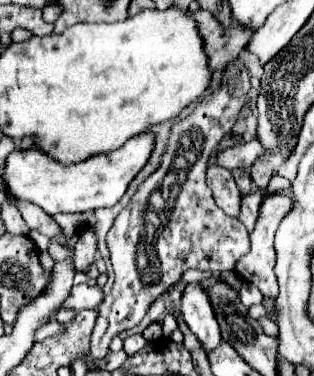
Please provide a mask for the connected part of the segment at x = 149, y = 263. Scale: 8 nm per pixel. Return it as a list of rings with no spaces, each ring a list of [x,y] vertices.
[[[232,62],[224,70],[222,88],[218,92],[210,94],[202,104],[196,106],[196,110],[186,120],[182,120],[180,124],[176,124],[172,128],[168,150],[162,156],[160,168],[148,180],[144,180],[140,184],[140,188],[132,196],[130,204],[116,216],[114,226],[110,228],[110,232],[106,236],[116,282],[112,286],[110,296],[106,296],[98,306],[98,318],[96,318],[96,326],[94,326],[92,340],[90,340],[90,356],[94,360],[102,360],[110,350],[112,338],[128,328],[134,328],[144,318],[150,304],[162,292],[166,292],[172,284],[176,284],[180,280],[182,272],[186,272],[188,268],[212,270],[214,274],[220,274],[224,270],[236,270],[238,260],[248,254],[250,238],[248,238],[244,224],[240,224],[240,220],[236,220],[236,218],[226,216],[216,206],[212,192],[206,184],[208,162],[210,162],[212,154],[216,152],[218,142],[230,132],[240,108],[246,102],[248,90],[250,90],[248,70],[244,66],[238,66],[238,62]]]

